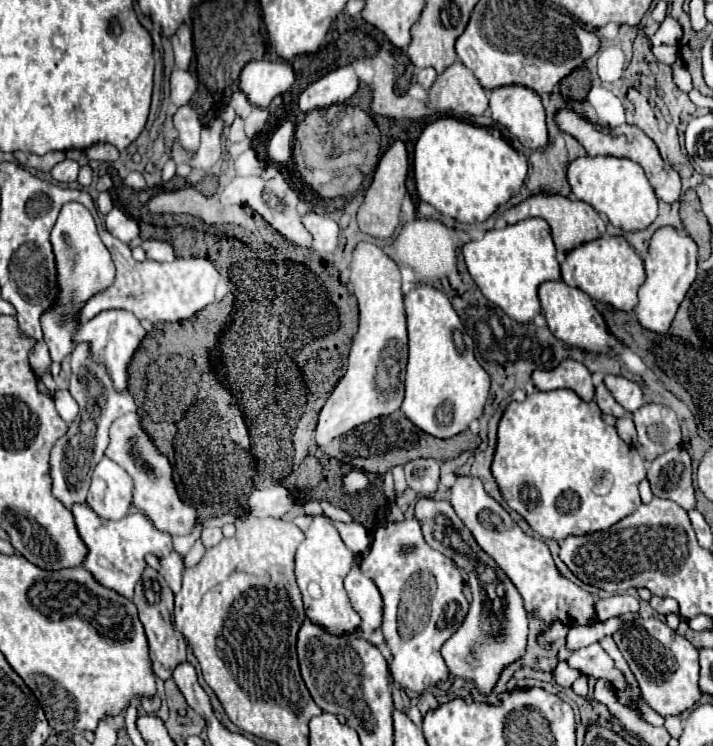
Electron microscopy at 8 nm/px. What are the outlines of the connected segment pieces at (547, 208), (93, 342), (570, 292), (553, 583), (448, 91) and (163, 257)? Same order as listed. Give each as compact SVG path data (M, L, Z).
M536 194L530 196L528 200L524 200L522 204L510 208L504 216L502 216L508 224L516 224L520 220L526 218L544 218L550 224L552 230L552 238L556 244L558 252L570 252L580 244L592 242L596 238L602 238L606 234L606 220L602 218L602 214L598 214L590 204L574 200L574 198L564 198L564 196L548 196L548 194Z
M104 310L96 318L88 320L86 324L82 324L78 328L78 332L74 334L74 344L86 342L90 346L90 358L94 358L94 362L106 366L106 370L112 378L114 390L128 394L128 366L146 334L148 332L142 328L140 320L134 318L134 314L130 314L126 310Z
M556 280L556 282L544 282L538 294L540 294L542 314L548 322L548 328L558 340L566 342L568 346L582 348L588 352L598 352L598 354L612 354L614 348L622 348L622 342L614 334L610 334L602 314L594 308L594 302L582 290L566 286L566 282L562 280Z
M458 476L456 484L452 486L452 498L450 498L458 518L466 524L466 528L474 534L480 548L496 560L496 564L506 572L506 576L512 580L512 584L518 588L524 608L538 616L544 626L552 626L554 622L566 624L566 626L588 626L596 622L596 596L582 590L568 578L564 578L548 550L548 546L542 540L536 540L522 532L522 528L512 520L510 514L492 498L486 494L482 482L472 476Z
M458 60L434 82L428 106L436 112L452 112L456 116L482 116L488 110L488 94L478 78Z
M144 240L141 245L146 252L146 256L150 260L158 260L158 262L172 262L176 256L174 256L174 250L168 242L160 242L160 240Z

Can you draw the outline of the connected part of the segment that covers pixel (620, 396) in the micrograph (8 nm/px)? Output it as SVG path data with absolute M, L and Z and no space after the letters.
M608 374L604 378L604 384L610 390L610 394L614 396L614 400L628 412L634 412L640 406L644 406L644 396L642 396L642 390L638 384L630 382L626 378L620 378L620 376L612 376L612 374Z

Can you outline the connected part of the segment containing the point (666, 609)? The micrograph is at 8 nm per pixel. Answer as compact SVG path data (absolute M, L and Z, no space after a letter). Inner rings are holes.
M652 596L650 606L652 606L658 614L662 614L662 616L678 610L678 602L674 602L672 598L660 598L660 596Z

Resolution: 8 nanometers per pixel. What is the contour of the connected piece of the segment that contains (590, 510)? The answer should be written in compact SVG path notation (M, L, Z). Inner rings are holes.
M552 390L526 396L524 402L512 402L498 426L498 446L492 462L492 474L506 504L522 514L532 530L542 538L552 538L556 542L570 534L590 534L606 530L618 520L632 514L638 504L638 484L646 478L646 462L640 458L634 446L626 444L614 426L604 424L602 412L596 402L584 402L572 390ZM596 474L610 474L610 490L606 494L596 494Z

